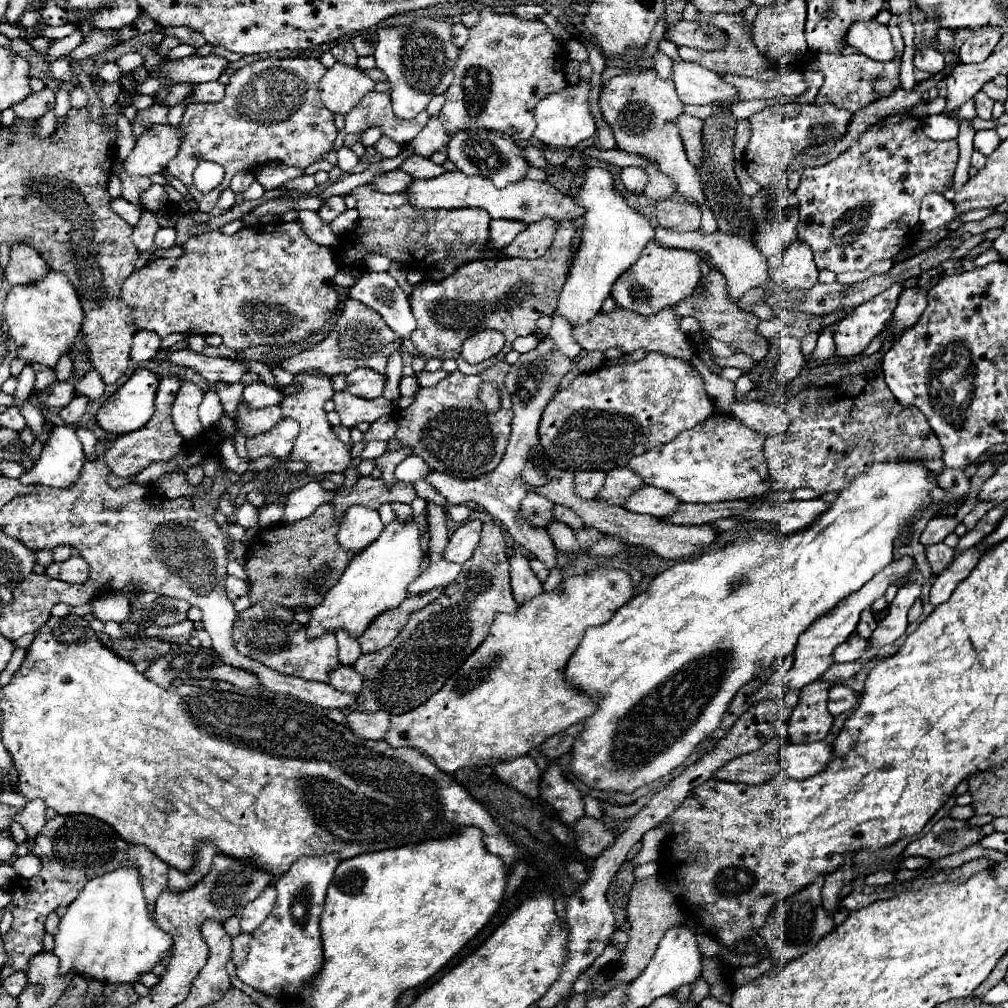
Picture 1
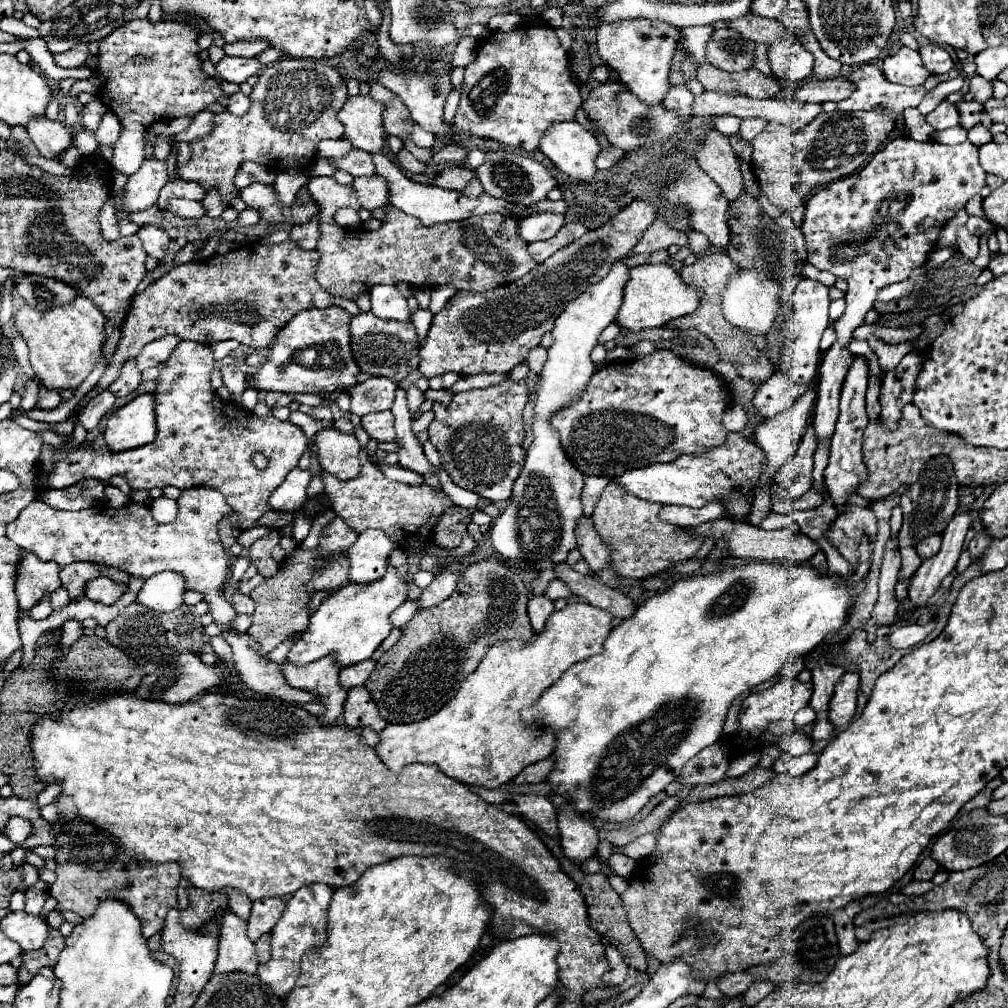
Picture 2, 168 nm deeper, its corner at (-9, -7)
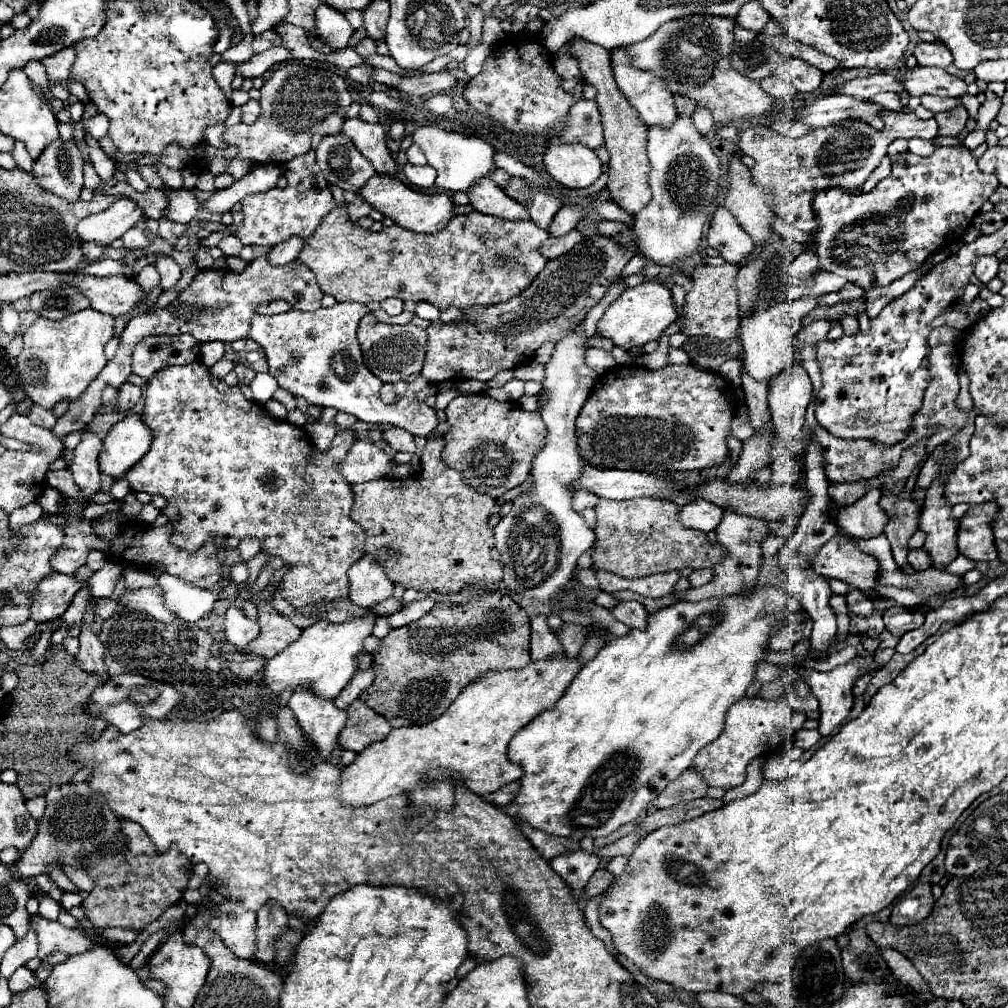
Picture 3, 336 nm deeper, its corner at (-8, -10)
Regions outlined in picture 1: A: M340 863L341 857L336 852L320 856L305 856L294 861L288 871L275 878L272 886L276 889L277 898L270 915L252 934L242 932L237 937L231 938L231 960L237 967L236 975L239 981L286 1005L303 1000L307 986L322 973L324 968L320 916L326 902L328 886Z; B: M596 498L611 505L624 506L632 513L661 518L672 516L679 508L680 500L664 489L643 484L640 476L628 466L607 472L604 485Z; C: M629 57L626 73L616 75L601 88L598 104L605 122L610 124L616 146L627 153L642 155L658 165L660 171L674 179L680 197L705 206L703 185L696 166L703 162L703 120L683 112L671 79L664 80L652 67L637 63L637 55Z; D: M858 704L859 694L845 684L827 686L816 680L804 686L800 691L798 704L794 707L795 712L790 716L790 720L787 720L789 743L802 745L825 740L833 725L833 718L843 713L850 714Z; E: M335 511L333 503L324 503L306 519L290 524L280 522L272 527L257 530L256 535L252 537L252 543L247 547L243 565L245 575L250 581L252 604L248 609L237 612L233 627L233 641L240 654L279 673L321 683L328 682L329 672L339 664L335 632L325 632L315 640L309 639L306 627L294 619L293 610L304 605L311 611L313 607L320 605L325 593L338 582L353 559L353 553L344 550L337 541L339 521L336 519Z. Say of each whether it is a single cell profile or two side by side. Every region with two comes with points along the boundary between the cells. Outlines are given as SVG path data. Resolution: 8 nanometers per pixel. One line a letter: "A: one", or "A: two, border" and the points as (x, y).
A: two, border (251, 934), (246, 956), (242, 964), (237, 968)
B: two, border (643, 484), (623, 501), (623, 505)
C: two, border (683, 112), (674, 120), (674, 123), (682, 141), (686, 157), (695, 166)
D: two, border (829, 686), (826, 708), (832, 718)
E: two, border (252, 604), (257, 600), (267, 599), (292, 610)

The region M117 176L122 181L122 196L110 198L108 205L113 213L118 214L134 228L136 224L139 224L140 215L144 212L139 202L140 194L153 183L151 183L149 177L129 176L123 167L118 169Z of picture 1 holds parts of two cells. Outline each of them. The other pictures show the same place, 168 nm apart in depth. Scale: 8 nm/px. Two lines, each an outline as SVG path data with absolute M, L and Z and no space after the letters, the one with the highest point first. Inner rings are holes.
M120 167L118 169L118 175L121 182L121 195L125 200L132 201L132 204L138 205L140 210L143 208L140 206L139 197L142 192L148 189L149 185L152 185L150 178L145 176L129 176L125 172L125 168Z
M124 197L110 198L108 201L109 208L113 213L118 214L124 221L127 221L132 228L139 224L140 215L144 210L140 210L138 205L132 204L132 201L125 200Z

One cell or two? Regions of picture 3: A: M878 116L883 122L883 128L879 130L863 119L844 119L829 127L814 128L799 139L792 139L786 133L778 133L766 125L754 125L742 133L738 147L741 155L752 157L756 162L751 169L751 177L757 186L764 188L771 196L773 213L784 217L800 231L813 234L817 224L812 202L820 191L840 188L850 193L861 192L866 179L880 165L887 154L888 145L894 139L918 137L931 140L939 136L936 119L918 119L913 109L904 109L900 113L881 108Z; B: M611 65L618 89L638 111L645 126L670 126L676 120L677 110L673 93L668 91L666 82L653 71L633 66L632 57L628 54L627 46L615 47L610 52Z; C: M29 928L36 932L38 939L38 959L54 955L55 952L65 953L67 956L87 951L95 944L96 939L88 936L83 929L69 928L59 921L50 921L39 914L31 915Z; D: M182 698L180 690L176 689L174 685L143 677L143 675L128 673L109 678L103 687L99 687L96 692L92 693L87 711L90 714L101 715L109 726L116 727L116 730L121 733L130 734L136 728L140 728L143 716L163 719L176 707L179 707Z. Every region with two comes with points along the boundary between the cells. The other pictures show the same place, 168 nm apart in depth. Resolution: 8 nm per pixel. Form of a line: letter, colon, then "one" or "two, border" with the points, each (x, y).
A: one
B: one
C: one
D: one

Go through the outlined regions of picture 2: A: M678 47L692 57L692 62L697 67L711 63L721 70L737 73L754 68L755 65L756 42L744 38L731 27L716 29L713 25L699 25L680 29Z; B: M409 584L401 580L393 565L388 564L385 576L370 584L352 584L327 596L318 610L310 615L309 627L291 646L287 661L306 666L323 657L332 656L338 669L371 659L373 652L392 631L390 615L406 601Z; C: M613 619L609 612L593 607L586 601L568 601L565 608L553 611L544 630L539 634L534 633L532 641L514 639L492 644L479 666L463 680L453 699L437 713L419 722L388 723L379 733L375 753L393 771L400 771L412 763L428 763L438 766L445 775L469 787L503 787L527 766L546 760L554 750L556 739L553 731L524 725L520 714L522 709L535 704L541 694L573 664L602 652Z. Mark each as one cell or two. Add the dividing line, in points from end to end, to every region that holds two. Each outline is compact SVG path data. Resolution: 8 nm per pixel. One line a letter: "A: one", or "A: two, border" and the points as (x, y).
A: two, border (716, 29), (706, 44), (705, 58), (709, 62)
B: one
C: one

